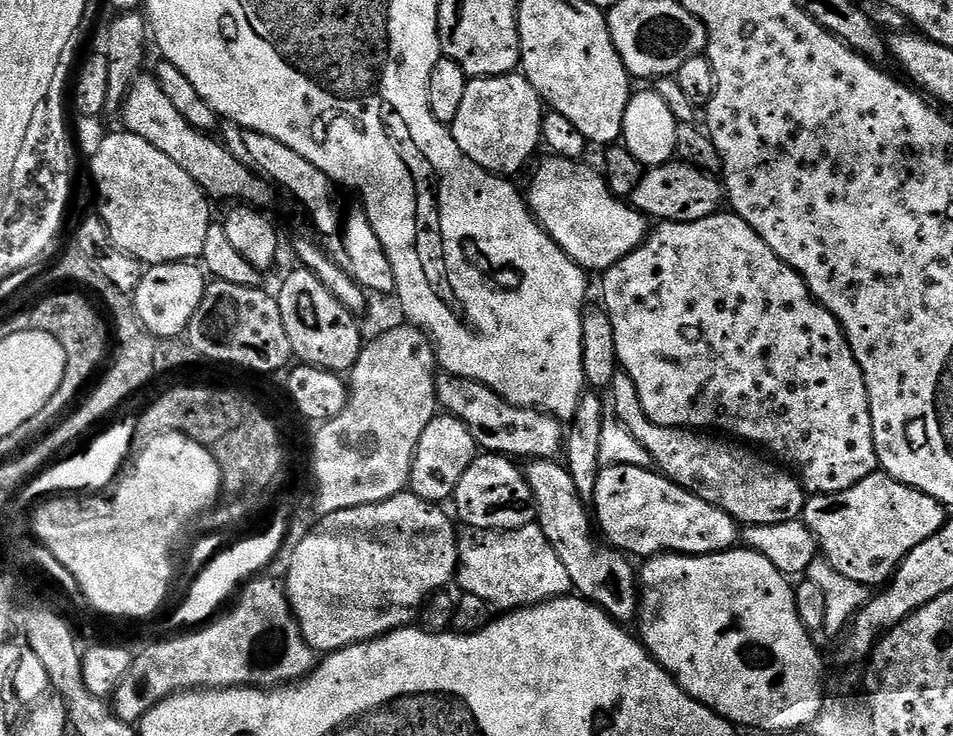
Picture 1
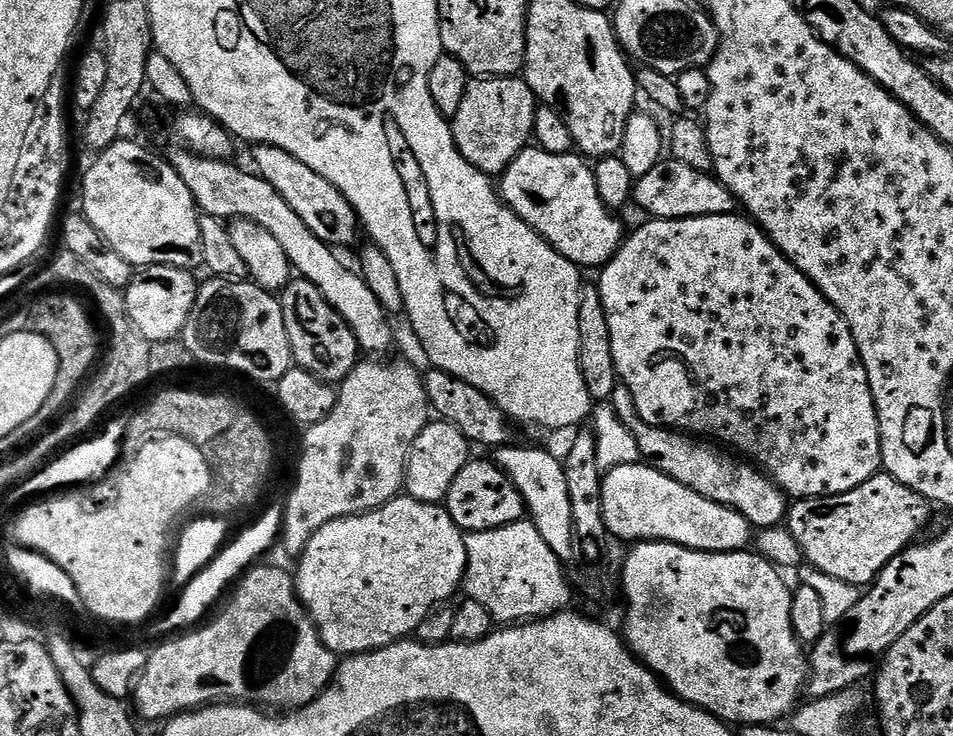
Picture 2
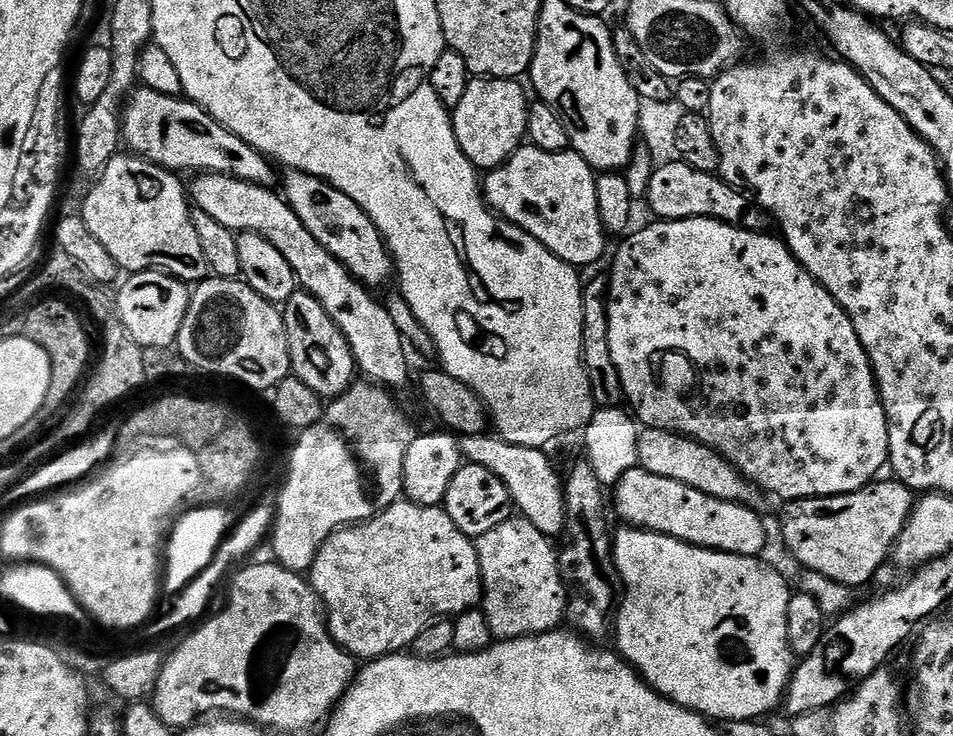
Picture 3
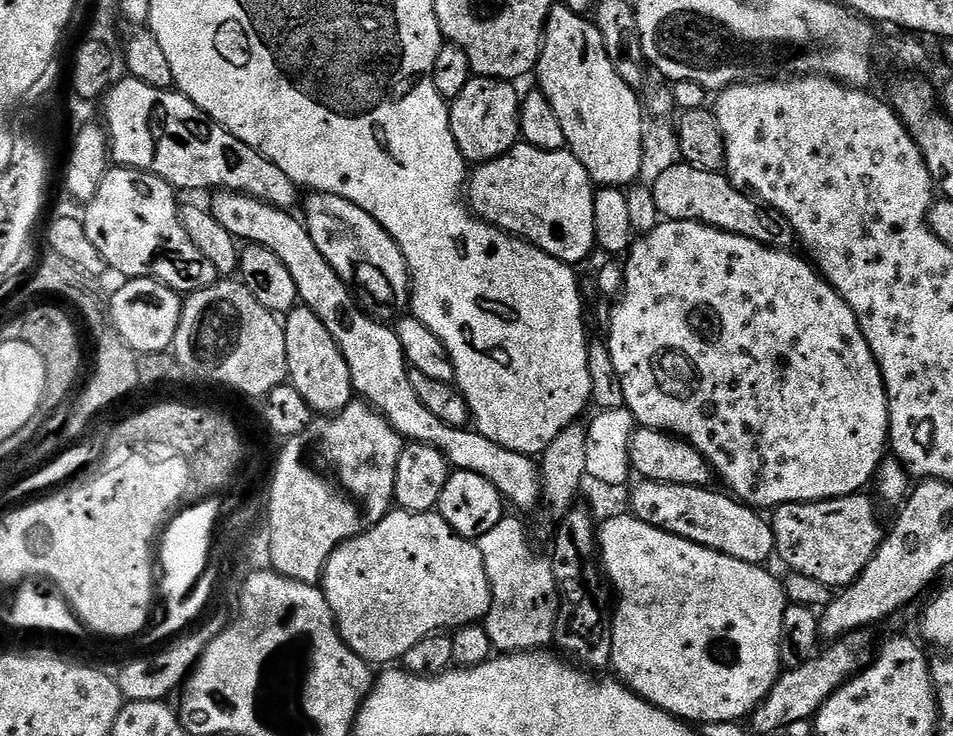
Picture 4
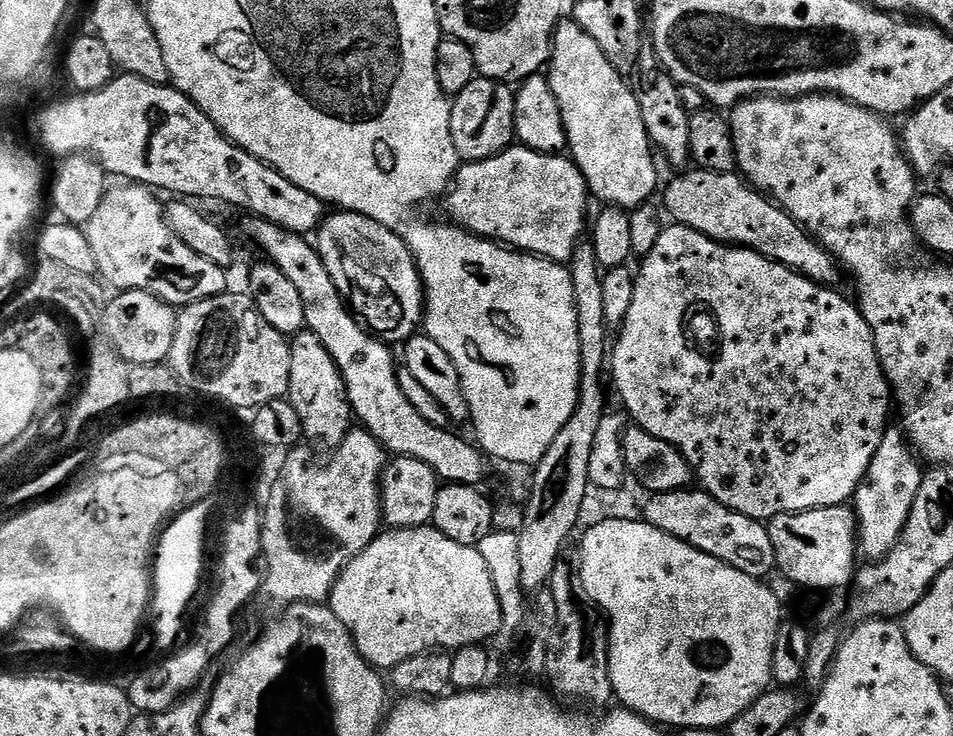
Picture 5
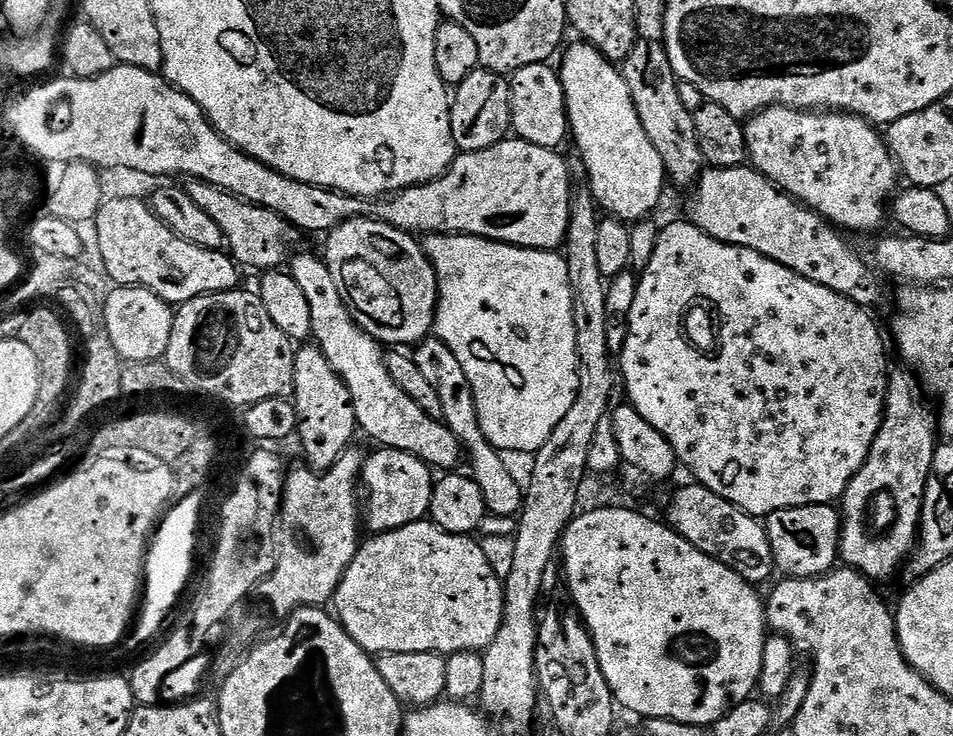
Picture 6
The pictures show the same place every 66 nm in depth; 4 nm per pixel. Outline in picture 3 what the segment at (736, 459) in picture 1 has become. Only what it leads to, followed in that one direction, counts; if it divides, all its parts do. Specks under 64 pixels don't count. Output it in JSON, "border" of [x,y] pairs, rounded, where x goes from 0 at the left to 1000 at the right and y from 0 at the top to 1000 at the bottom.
{"border":[[[676,582],[669,595],[669,622],[671,635],[677,636],[682,644],[690,644],[690,649],[707,649],[707,655],[737,666],[737,671],[745,677],[782,688],[793,688],[800,678],[793,659],[782,652],[781,645],[761,620],[754,620],[745,606],[735,603],[723,592],[715,592],[712,587]]]}

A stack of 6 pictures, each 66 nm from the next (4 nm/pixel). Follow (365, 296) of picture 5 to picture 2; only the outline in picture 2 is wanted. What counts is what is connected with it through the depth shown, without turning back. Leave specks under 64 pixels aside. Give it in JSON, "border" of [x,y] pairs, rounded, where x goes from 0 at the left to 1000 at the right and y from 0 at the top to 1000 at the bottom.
{"border":[[[269,198],[263,205],[269,216],[267,228],[273,243],[283,247],[283,253],[288,253],[288,258],[292,258],[296,269],[300,269],[300,280],[304,280],[304,285],[308,285],[308,291],[313,291],[313,296],[317,296],[317,302],[321,302],[321,307],[329,313],[337,329],[353,340],[373,329],[374,310],[376,315],[374,287],[369,284],[369,276],[345,245],[338,242],[338,236],[329,236],[329,231],[321,226],[321,220],[313,220],[313,215],[300,209],[300,204]]]}

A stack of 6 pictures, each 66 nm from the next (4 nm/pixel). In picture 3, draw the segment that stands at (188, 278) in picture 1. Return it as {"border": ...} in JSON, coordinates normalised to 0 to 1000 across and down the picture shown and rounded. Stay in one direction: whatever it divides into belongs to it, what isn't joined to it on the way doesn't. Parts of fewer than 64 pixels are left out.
{"border":[[[141,370],[133,379],[125,387],[126,398],[120,402],[122,429],[128,443],[132,443],[136,459],[141,459],[141,465],[145,465],[150,474],[180,473],[195,432],[198,387],[172,370]]]}

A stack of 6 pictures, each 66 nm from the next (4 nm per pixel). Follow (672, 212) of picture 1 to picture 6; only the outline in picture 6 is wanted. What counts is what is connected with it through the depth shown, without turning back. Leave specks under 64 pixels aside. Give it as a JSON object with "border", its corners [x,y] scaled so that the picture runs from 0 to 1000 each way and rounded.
{"border":[[[788,226],[775,228],[743,228],[736,234],[728,253],[726,273],[722,277],[721,298],[741,318],[745,318],[759,332],[769,332],[775,337],[786,337],[837,372],[842,378],[850,378],[850,383],[858,383],[879,399],[890,402],[903,416],[915,416],[923,402],[923,391],[915,376],[909,355],[902,349],[902,342],[893,332],[887,317],[875,304],[870,304],[865,295],[851,283],[845,283],[837,272],[832,272],[814,251],[794,234]]]}

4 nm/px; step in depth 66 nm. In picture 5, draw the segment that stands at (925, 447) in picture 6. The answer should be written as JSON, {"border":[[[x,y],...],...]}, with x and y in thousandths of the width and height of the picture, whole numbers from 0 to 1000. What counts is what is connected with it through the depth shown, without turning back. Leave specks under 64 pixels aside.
{"border":[[[933,580],[928,588],[925,601],[921,601],[921,611],[917,611],[917,622],[913,628],[913,633],[909,639],[909,644],[905,649],[905,655],[900,660],[900,666],[898,667],[896,675],[896,694],[898,698],[898,709],[900,713],[900,739],[901,743],[906,746],[906,749],[908,745],[908,747],[911,750],[919,750],[918,753],[927,753],[931,750],[937,739],[940,738],[940,732],[942,732],[942,730],[946,726],[946,720],[951,715],[951,704],[955,704],[955,693],[959,688],[959,677],[963,677],[963,660],[967,660],[967,649],[970,648],[971,637],[969,635],[965,636],[965,630],[967,632],[966,621],[963,618],[961,610],[957,607],[948,580]]]}

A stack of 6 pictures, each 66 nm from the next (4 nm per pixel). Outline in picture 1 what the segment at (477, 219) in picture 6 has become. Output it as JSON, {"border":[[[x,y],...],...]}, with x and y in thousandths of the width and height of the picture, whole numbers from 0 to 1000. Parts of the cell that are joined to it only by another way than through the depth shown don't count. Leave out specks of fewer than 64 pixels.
{"border":[[[589,212],[574,216],[563,226],[562,235],[558,239],[558,251],[552,255],[554,280],[566,304],[577,318],[577,323],[581,323],[584,334],[607,363],[612,364],[617,372],[633,372],[648,356],[653,356],[657,345],[661,345],[669,333],[676,330],[682,314],[681,295],[667,287],[662,276],[645,266],[629,230],[623,231],[609,217],[591,217]]]}

